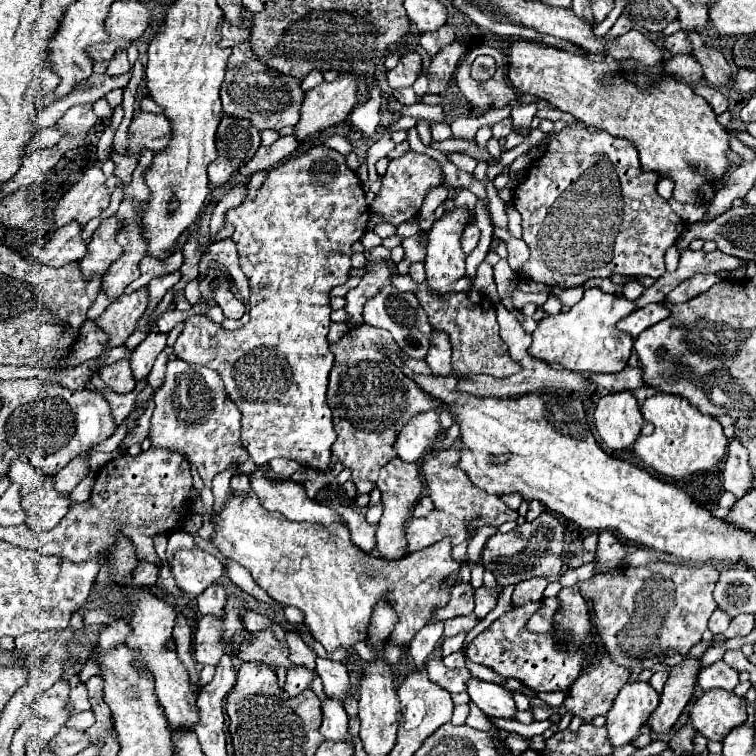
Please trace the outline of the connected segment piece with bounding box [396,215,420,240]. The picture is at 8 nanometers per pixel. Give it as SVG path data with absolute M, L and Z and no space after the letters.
M418 215L413 217L410 221L404 222L397 227L396 234L404 240L405 238L415 235L420 230Z

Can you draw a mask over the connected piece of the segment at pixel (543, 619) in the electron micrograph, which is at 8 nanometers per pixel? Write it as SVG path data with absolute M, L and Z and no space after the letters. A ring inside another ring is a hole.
M543 598L543 606L531 616L531 620L529 620L529 630L531 632L551 632L551 628L553 628L553 614L561 608L559 606L559 602L557 602L557 598Z

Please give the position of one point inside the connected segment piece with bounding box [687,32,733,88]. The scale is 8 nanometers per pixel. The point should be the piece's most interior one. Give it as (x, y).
(716, 69)

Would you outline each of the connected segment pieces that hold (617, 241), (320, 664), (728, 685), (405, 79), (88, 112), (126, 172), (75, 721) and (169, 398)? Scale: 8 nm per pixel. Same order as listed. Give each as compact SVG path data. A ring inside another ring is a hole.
M583 124L567 126L551 134L545 154L533 162L527 176L513 192L513 206L523 218L521 240L529 246L531 256L521 266L519 274L537 284L559 288L581 286L591 278L609 278L613 274L625 276L651 276L665 274L663 254L677 242L685 222L671 210L655 186L661 174L643 172L635 146L625 138L613 138L601 130L589 132Z
M317 658L317 674L323 680L323 690L327 696L343 700L349 694L349 672L343 662L331 662L325 658Z
M723 660L701 668L699 672L699 686L701 690L711 690L711 688L721 688L721 690L733 690L739 684L739 672L731 666L727 666Z
M411 52L411 54L403 54L399 58L399 64L387 72L387 84L391 88L405 88L405 86L413 86L413 82L417 80L417 76L421 74L423 62L421 56Z
M79 104L65 112L65 116L57 122L59 128L67 132L67 136L83 136L89 132L97 122L97 116L93 114L93 104Z
M115 154L113 156L113 162L116 164L114 174L118 176L124 183L130 183L132 179L132 173L138 164L138 156L136 158L133 155L126 156L122 154Z
M87 710L79 714L72 715L67 723L67 727L73 727L80 731L85 731L95 723L95 716L92 710Z
M171 360L167 362L167 376L163 386L155 392L153 396L155 400L155 412L151 416L151 428L149 428L149 436L153 446L159 448L169 448L175 452L185 452L189 456L189 462L197 468L203 484L203 490L200 492L203 508L207 515L213 512L214 496L211 490L211 480L213 476L217 476L219 472L223 472L225 468L231 466L231 462L237 458L239 462L245 462L249 458L247 450L241 448L241 412L239 408L233 404L233 400L227 396L225 388L223 388L223 380L221 376L205 366L197 366L197 364L189 364L183 360Z

